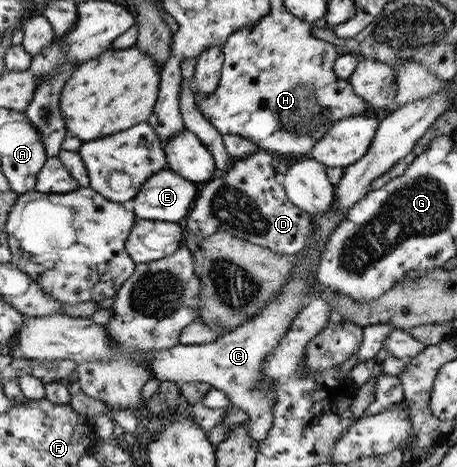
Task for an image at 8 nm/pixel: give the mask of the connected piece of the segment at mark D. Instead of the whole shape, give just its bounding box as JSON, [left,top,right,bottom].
[186,149,315,255]

